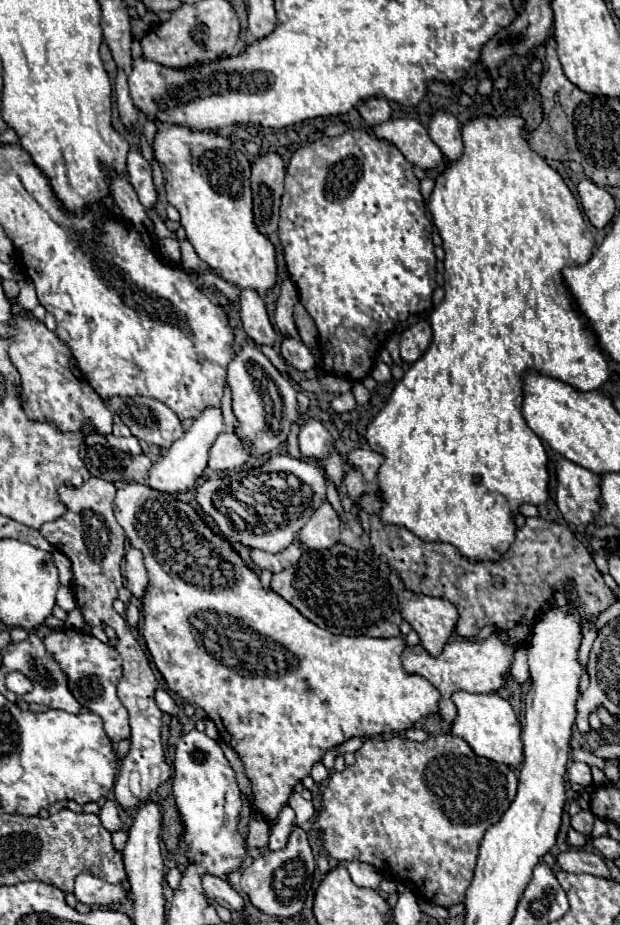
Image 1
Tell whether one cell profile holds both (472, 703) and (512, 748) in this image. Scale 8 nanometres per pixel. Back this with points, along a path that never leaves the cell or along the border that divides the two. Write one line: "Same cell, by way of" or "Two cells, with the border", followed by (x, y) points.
Same cell, by way of (493, 726)

